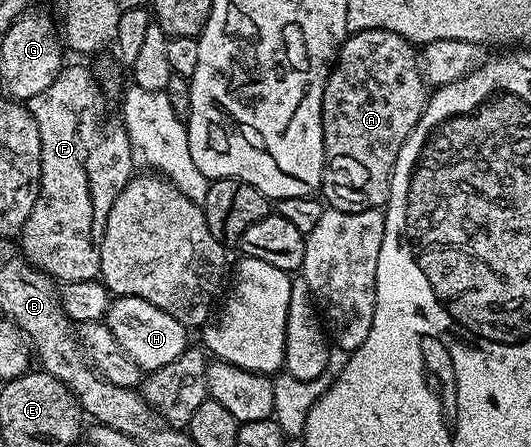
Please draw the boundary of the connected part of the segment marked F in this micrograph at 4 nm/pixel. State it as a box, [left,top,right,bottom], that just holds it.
[21,64,133,283]

